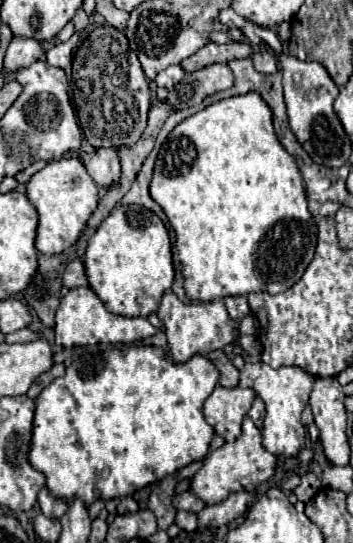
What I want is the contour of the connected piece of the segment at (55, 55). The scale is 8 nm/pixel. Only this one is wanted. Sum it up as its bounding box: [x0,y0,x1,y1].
[47,33,80,68]

